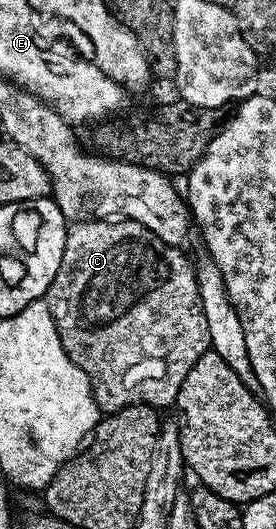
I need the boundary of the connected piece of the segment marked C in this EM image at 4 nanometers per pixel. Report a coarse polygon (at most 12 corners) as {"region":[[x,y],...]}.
{"region":[[141,222],[67,229],[45,299],[110,414],[209,350],[193,264]]}

